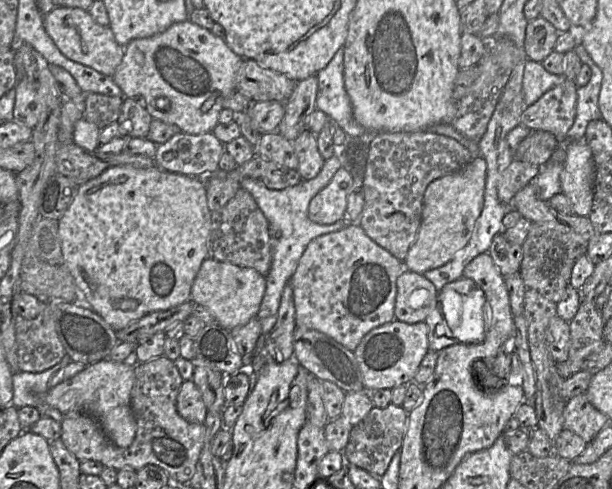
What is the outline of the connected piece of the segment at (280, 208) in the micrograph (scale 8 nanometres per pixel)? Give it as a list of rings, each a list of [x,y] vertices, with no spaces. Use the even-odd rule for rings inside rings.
[[[337,154],[324,161],[319,174],[311,180],[302,180],[299,184],[283,190],[268,189],[261,181],[244,178],[241,188],[248,191],[263,212],[269,224],[271,238],[272,264],[266,275],[266,289],[256,317],[260,320],[261,332],[268,335],[277,321],[277,313],[285,286],[289,283],[298,262],[308,244],[320,235],[343,229],[347,222],[344,219],[331,225],[319,225],[308,218],[308,206],[312,198],[325,188],[337,170],[342,167]]]

